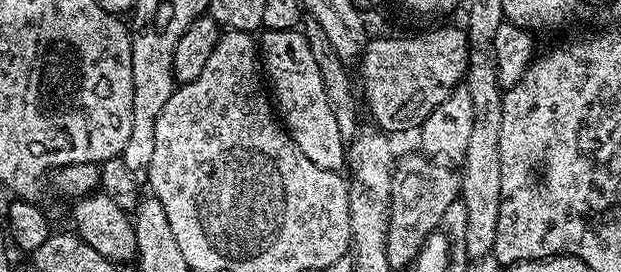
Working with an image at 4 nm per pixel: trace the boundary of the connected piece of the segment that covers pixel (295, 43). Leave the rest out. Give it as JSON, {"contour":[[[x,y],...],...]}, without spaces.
{"contour":[[[297,28],[262,31],[259,36],[259,60],[276,115],[295,146],[299,146],[299,150],[303,150],[315,166],[341,172],[347,164],[347,140],[339,134],[339,122],[335,122],[335,114],[327,102],[323,74],[319,74],[315,54],[311,54],[304,31]]]}

